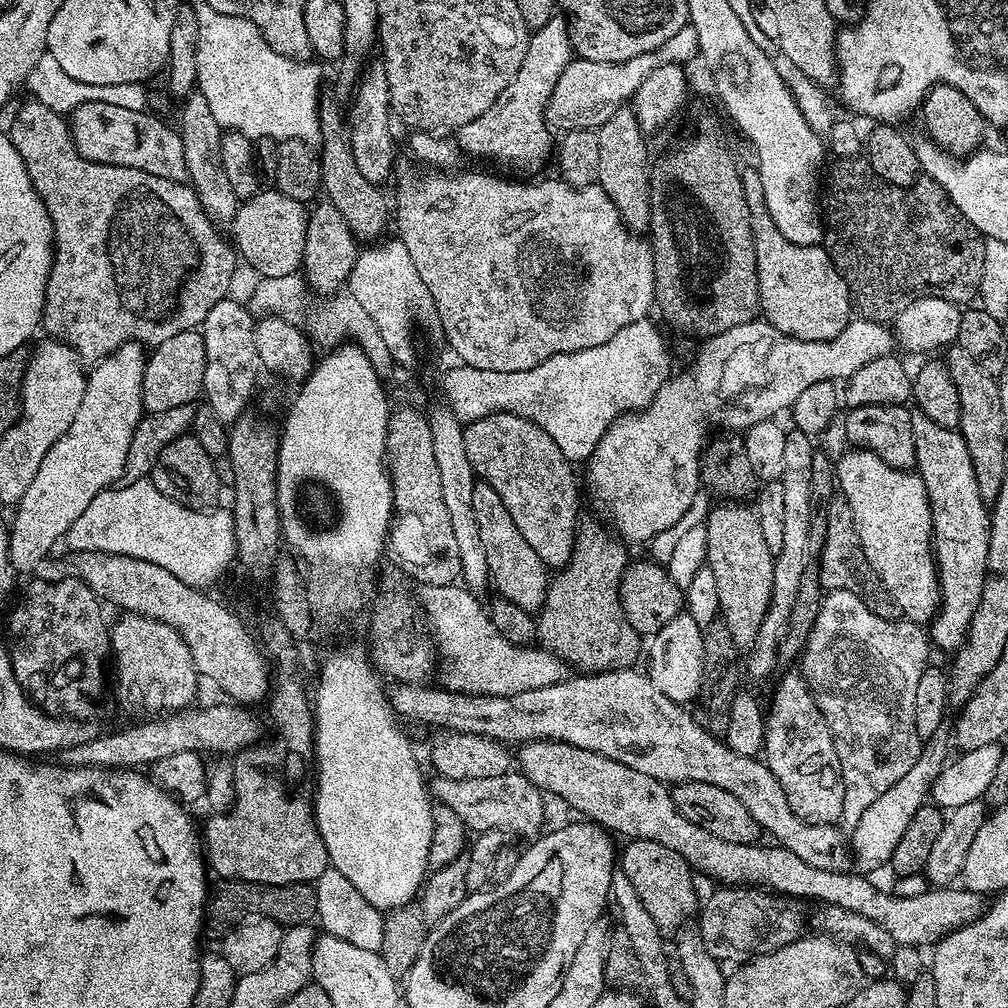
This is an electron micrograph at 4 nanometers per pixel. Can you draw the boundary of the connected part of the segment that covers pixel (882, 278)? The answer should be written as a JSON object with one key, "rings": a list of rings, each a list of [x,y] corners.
{"rings":[[[840,158],[835,163],[832,169],[827,169],[826,183],[822,188],[822,247],[842,274],[859,319],[895,321],[897,314],[918,296],[942,298],[958,305],[977,299],[984,275],[985,237],[968,224],[967,218],[953,206],[942,186],[920,178],[910,188],[896,188],[878,178],[867,159]]]}

